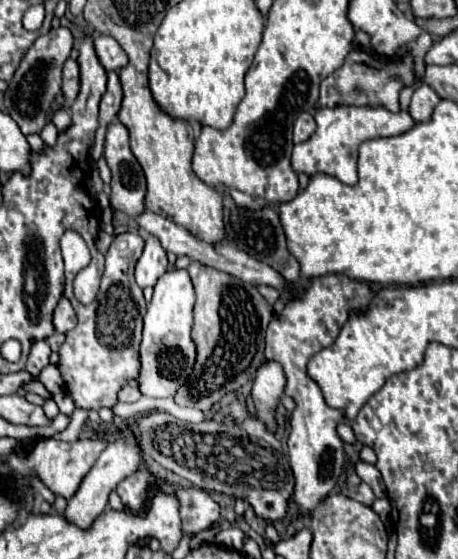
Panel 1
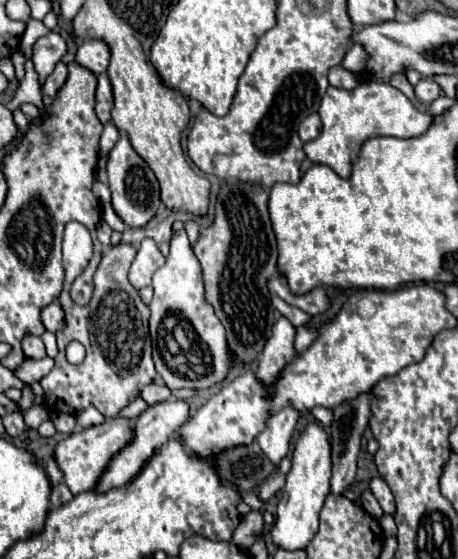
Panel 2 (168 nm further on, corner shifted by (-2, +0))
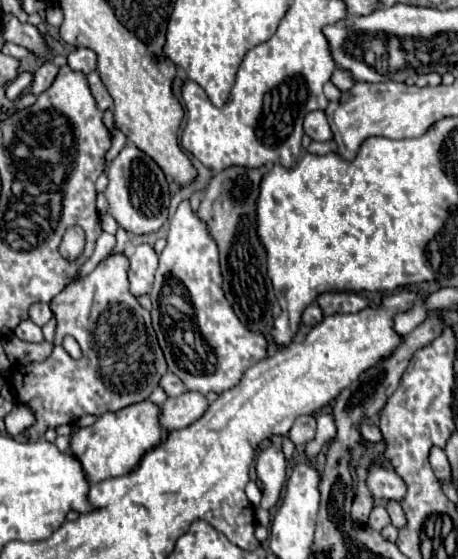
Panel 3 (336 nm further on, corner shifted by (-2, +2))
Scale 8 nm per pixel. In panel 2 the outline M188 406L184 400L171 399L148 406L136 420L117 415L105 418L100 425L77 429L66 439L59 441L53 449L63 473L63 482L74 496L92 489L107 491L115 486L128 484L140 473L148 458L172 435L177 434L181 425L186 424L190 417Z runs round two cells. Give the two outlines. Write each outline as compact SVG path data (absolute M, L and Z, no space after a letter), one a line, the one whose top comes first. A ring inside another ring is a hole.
M171 399L148 406L148 409L133 420L134 437L131 443L128 443L124 449L121 449L117 455L110 460L106 466L104 474L100 476L98 485L95 490L107 491L115 486L124 486L128 484L144 467L149 457L160 449L161 445L177 434L177 430L181 429L181 425L186 424L190 415L190 407L184 400Z
M117 415L114 418L105 418L100 425L93 425L84 430L77 429L66 439L59 441L53 453L63 473L63 482L67 484L72 495L95 489L110 460L131 443L133 437L133 419Z

